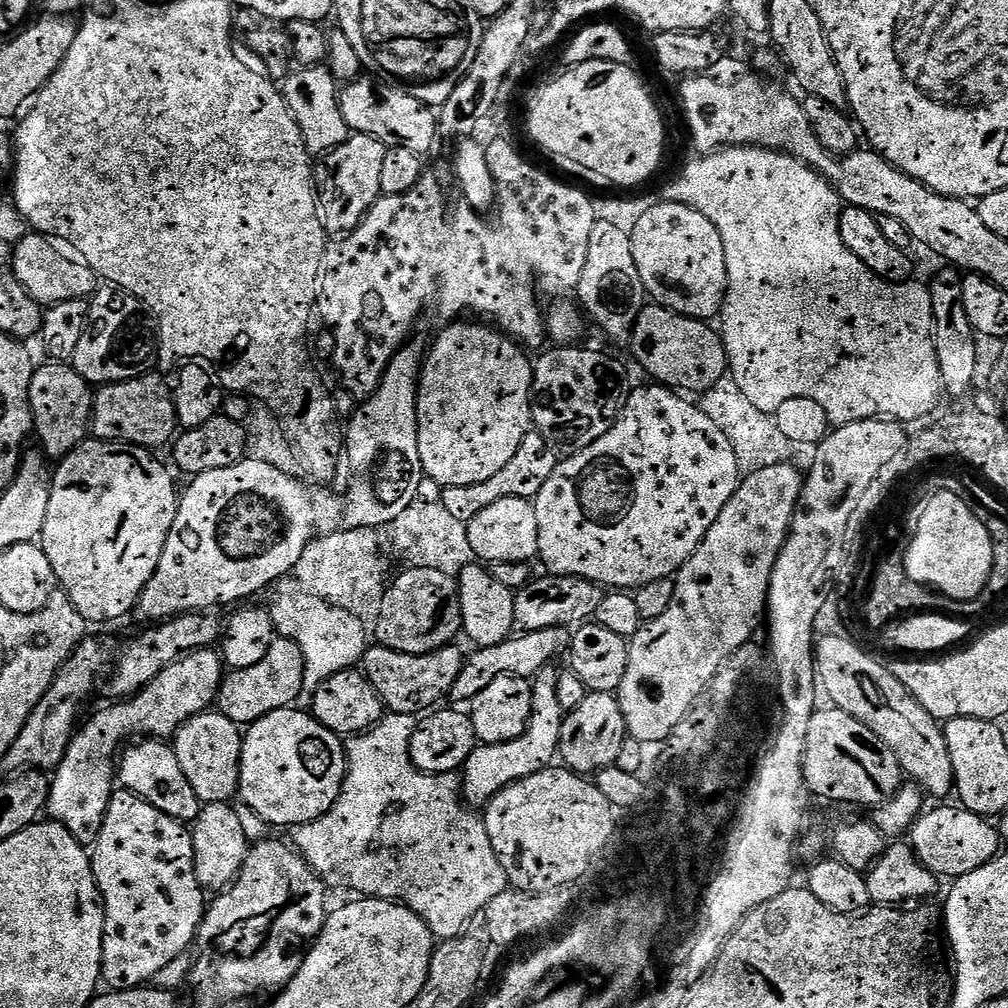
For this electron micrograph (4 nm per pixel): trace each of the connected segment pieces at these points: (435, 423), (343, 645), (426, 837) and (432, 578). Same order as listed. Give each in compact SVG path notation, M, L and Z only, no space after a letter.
M452 322L448 329L441 334L436 340L436 345L430 348L427 353L426 359L422 365L422 371L420 374L420 386L416 393L416 417L418 418L418 454L422 458L422 466L424 467L424 475L429 481L433 480L434 483L440 484L441 489L445 488L465 488L466 486L474 486L475 484L481 484L486 482L490 478L494 478L494 474L498 474L498 470L502 470L502 466L506 466L506 462L510 462L510 458L514 458L514 454L518 454L518 446L522 446L522 442L526 437L528 437L530 429L533 427L532 422L532 373L534 371L533 361L530 359L528 361L529 353L525 351L521 345L513 342L509 337L501 334L495 327L487 326L488 328L483 328L480 324L456 324L460 322Z
M299 591L282 597L276 605L271 605L270 611L272 620L276 623L277 633L281 637L295 640L300 645L304 655L305 685L319 686L325 684L334 674L359 665L370 641L364 633L364 624L360 621L363 619L357 613L333 606L319 595Z
M393 712L385 715L379 724L372 725L366 732L353 735L346 744L348 757L348 773L344 776L344 785L340 796L334 802L334 806L324 816L310 821L308 824L299 825L295 829L295 847L298 849L305 862L319 874L321 880L328 885L329 889L349 888L352 894L359 894L364 898L377 900L395 900L417 912L428 923L433 937L437 941L452 941L461 935L460 932L480 911L487 909L494 898L498 898L509 887L506 874L494 854L494 846L490 846L490 834L486 830L483 819L475 816L473 809L462 799L462 780L456 772L443 772L442 774L430 774L418 770L418 766L412 764L410 756L410 738L414 734L418 723L416 716L407 716Z
M429 568L404 571L408 572L402 573L393 584L391 581L378 600L380 613L376 616L376 636L380 639L377 640L379 647L411 656L426 656L439 648L449 647L455 641L452 639L461 635L464 623L457 577L442 570L432 572Z

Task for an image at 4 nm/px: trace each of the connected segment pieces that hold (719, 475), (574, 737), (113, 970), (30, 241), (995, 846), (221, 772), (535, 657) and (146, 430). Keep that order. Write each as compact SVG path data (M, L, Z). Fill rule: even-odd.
M651 386L652 388L631 389L626 406L616 420L616 425L602 438L598 438L590 446L568 454L556 465L554 474L546 478L546 486L534 497L536 517L538 518L538 556L544 559L549 573L558 576L577 576L579 580L591 580L593 584L603 586L608 590L635 590L643 584L655 580L666 580L675 577L680 567L698 550L698 546L706 538L710 526L718 522L718 514L734 498L742 479L740 462L734 454L734 446L730 446L730 438L720 428L719 424L710 422L703 407L691 404L679 391L667 386Z
M589 692L588 699L582 702L582 706L578 706L578 710L565 715L558 756L574 772L595 774L601 772L603 768L611 768L615 765L627 739L629 734L626 718L613 693Z
M127 790L113 791L100 836L90 852L92 873L104 902L104 959L102 980L109 989L139 988L147 985L174 958L185 955L197 939L206 911L206 892L195 872L192 833L179 820L162 814L150 802Z
M39 234L23 236L11 252L12 273L42 306L51 306L58 302L70 302L71 300L88 300L97 291L96 271L89 264L73 258L59 243L53 242L47 236Z
M963 806L955 807L921 811L910 829L912 851L937 878L970 874L989 864L1002 851L999 827L991 819L974 814Z
M216 710L201 712L185 722L174 737L178 766L194 786L194 794L204 804L225 803L237 795L240 786L240 755L244 749L242 728Z
M547 628L541 632L524 634L516 638L503 640L498 646L486 646L485 648L476 648L473 656L469 655L464 662L464 669L458 674L450 693L451 699L465 700L471 702L476 699L494 678L503 676L520 676L522 679L531 681L541 670L549 667L553 663L555 656L560 656L569 651L570 636L563 628Z
M156 374L121 384L103 385L94 396L90 432L100 442L119 442L156 450L159 444L171 441L178 432L173 389L169 385L167 388Z

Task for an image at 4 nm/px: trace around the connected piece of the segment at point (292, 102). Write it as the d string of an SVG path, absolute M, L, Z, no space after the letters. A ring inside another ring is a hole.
M300 66L289 71L282 81L282 91L284 101L288 103L292 116L298 122L304 145L313 157L323 157L348 141L350 129L346 126L346 118L342 118L340 109L341 89L327 66Z

